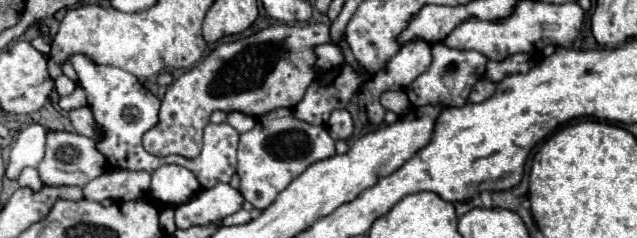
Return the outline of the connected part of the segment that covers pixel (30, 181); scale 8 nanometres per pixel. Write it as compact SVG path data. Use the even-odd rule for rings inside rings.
M26 168L24 172L22 172L22 176L18 178L18 184L20 186L26 186L26 188L30 188L30 190L34 190L34 192L38 192L44 184L42 184L42 180L40 180L40 176L38 176L38 172L34 170L34 168Z

